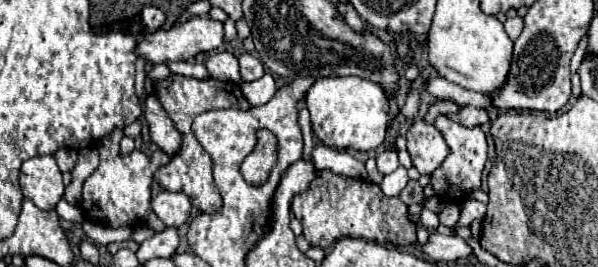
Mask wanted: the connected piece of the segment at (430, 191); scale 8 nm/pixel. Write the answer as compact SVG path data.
M440 115L434 121L436 129L444 135L446 143L450 145L450 155L446 157L446 161L430 175L430 185L424 187L424 197L440 197L446 199L446 195L450 195L450 203L458 203L464 201L472 191L480 189L482 183L482 171L484 171L484 163L488 161L488 145L486 145L486 137L482 133L480 127L474 129L466 129L460 123L448 119L446 115Z

